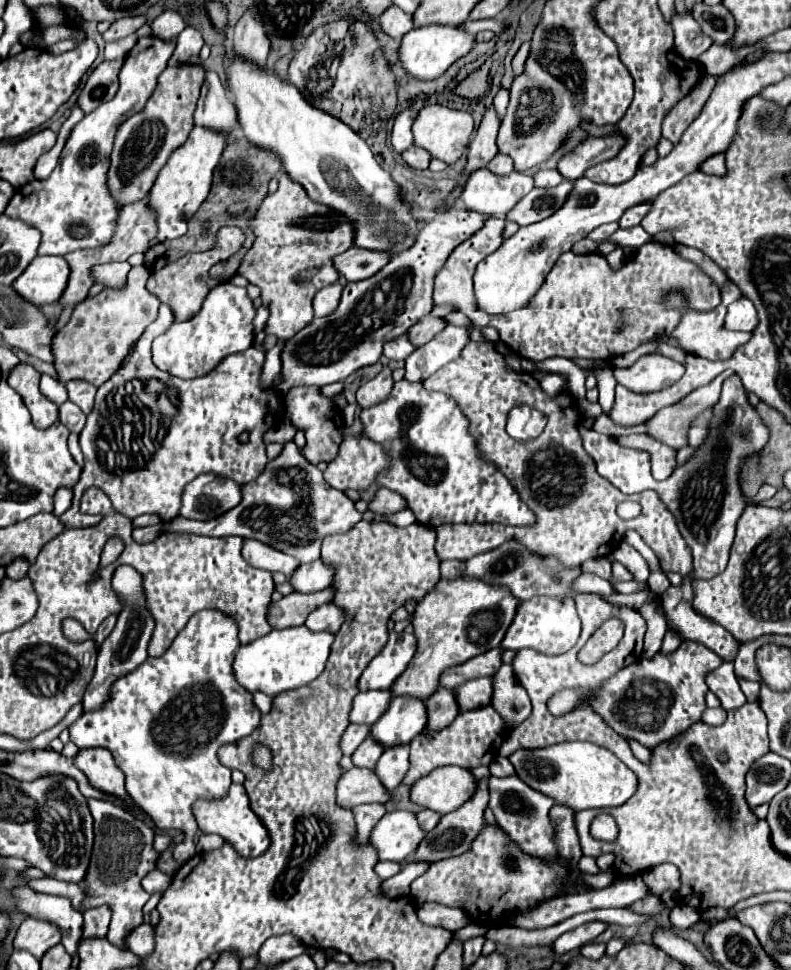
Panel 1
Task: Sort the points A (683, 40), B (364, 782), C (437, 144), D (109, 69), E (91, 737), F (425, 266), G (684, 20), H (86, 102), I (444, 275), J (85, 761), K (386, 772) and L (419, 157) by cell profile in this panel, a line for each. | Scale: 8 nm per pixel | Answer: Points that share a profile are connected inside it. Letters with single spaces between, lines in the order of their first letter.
A G
B
C
D H
E
F
I
J
K
L

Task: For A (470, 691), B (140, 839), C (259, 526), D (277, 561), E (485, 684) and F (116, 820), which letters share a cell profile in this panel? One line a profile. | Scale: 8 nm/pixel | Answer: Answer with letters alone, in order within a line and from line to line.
A E
B F
C
D

